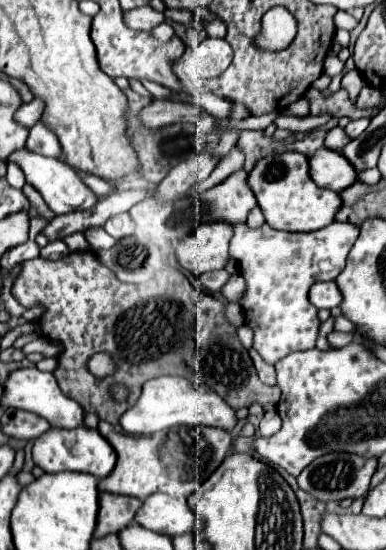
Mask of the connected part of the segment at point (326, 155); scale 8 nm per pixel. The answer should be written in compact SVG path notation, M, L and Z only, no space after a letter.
M321 147L309 157L311 179L325 189L341 193L357 181L357 169L339 151Z

